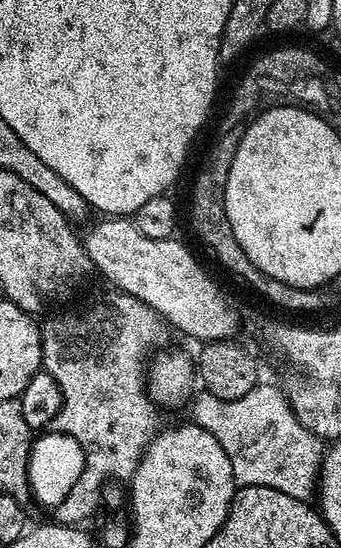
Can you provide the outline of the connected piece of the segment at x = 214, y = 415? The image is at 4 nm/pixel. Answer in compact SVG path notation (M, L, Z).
M259 384L240 400L220 400L202 392L193 399L194 425L206 429L220 442L239 487L276 488L293 498L309 499L320 482L323 439L304 428L281 389Z

